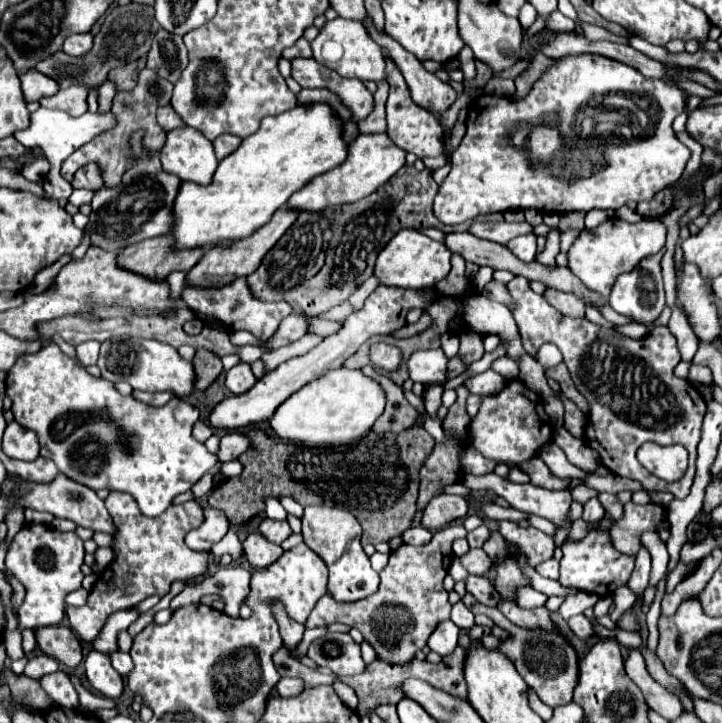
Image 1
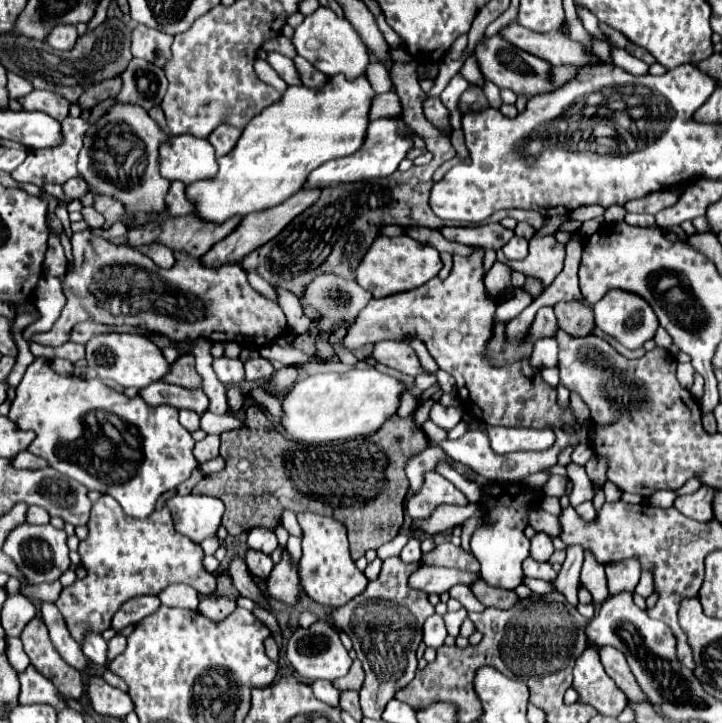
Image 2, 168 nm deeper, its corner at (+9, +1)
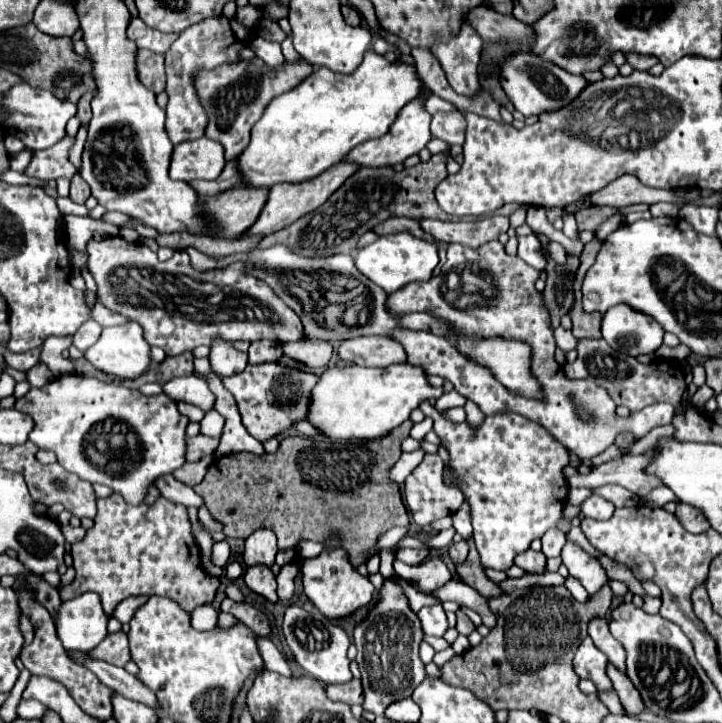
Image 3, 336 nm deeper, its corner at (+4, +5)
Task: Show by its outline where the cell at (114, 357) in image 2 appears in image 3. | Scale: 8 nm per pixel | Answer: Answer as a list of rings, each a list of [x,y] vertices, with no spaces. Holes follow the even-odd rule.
[[[126,322],[122,326],[104,328],[100,340],[94,346],[90,346],[90,350],[86,350],[84,356],[98,370],[102,370],[106,374],[120,376],[120,378],[128,378],[128,380],[142,376],[144,372],[148,372],[154,366],[152,356],[150,356],[150,344],[144,340],[144,332],[136,322]]]

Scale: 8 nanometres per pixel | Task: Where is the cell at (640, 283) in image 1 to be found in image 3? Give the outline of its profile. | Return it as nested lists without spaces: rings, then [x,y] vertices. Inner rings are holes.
[[[616,304],[602,318],[602,338],[616,350],[626,350],[630,356],[650,354],[662,344],[664,330],[648,314],[626,304]]]

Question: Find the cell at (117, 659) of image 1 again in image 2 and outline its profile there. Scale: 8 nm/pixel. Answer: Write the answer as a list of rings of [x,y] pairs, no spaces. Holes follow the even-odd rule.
[[[87,634],[83,638],[83,654],[97,666],[105,666],[107,662],[107,642],[101,638],[101,634]]]

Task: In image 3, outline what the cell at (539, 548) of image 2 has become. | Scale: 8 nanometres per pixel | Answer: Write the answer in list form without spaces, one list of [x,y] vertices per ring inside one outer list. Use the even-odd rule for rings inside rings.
[[[548,530],[544,536],[542,536],[542,552],[550,558],[550,556],[560,556],[560,550],[564,546],[566,538],[564,538],[564,532],[562,530]]]

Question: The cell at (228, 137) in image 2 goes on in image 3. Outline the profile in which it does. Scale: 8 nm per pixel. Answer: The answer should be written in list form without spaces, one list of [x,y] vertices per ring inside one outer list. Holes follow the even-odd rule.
[[[260,58],[240,60],[234,62],[234,66],[218,66],[214,70],[202,70],[202,74],[196,74],[196,90],[210,118],[206,136],[224,146],[226,160],[234,160],[248,146],[250,130],[260,120],[268,102],[298,86],[298,82],[302,82],[310,72],[312,66],[304,60],[284,62],[282,68],[270,70]]]

